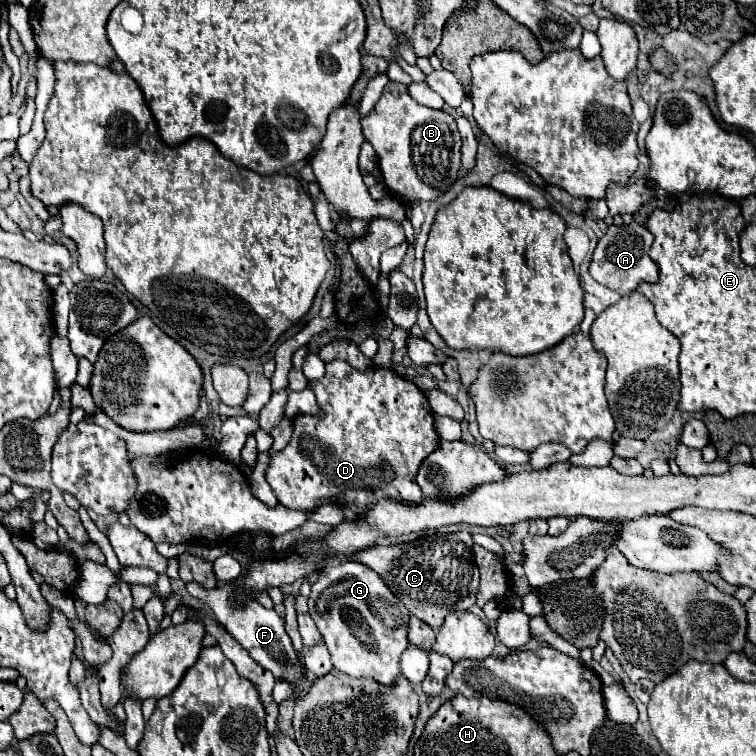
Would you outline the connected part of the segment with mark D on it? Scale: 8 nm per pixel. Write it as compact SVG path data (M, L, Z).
M337 359L327 363L327 373L321 379L309 381L309 387L313 389L325 415L323 419L313 415L297 415L293 419L293 435L289 445L283 451L271 455L265 477L279 503L287 509L299 511L315 511L325 503L345 503L355 513L363 513L365 507L375 505L375 501L383 497L419 503L423 493L415 481L415 475L421 461L439 447L439 433L435 431L435 419L429 401L421 399L417 385L405 381L391 369L373 365L371 369L357 371L345 361Z

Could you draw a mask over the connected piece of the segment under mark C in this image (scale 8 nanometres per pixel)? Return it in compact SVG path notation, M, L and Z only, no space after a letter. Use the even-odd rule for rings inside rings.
M467 531L459 533L449 533L449 535L425 535L415 541L407 541L401 545L391 545L391 547L371 547L365 549L363 553L355 555L361 563L369 565L371 569L383 573L383 579L387 585L391 585L391 591L403 601L403 605L411 611L411 615L419 617L431 627L441 627L445 617L453 611L467 611L471 605L475 605L475 593L479 589L479 571L475 565L475 555L473 555L473 541Z

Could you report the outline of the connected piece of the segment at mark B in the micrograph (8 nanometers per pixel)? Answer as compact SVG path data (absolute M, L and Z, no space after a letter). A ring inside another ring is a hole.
M389 81L373 111L361 121L365 141L373 145L383 181L391 195L407 203L433 201L455 181L461 167L461 137L455 119L445 111L419 105L407 93L407 85Z

